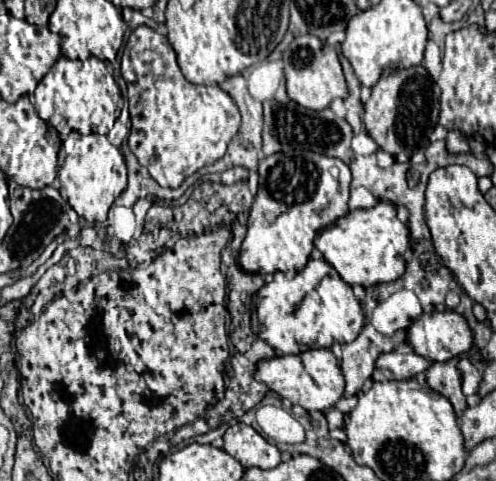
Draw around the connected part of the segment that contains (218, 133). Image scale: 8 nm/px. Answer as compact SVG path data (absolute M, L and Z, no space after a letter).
M144 25L134 29L122 53L122 77L128 85L132 121L128 147L158 185L176 189L200 167L224 157L230 139L238 133L240 111L218 85L206 87L186 81L164 35Z

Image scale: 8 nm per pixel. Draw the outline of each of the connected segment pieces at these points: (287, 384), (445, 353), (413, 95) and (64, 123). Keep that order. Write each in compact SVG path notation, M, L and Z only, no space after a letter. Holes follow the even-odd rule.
M310 349L310 351L304 351L302 355L282 355L272 359L262 359L256 363L254 379L266 383L268 389L276 391L282 399L288 399L292 405L302 405L306 411L328 411L344 393L344 375L330 349Z
M424 311L422 319L414 319L414 323L406 327L406 343L414 353L428 361L448 361L472 347L472 331L464 317L456 311Z
M418 65L396 69L380 77L372 87L370 99L364 103L364 125L380 149L388 151L394 159L410 159L414 149L424 149L428 145L428 133L434 131L438 113L440 101L434 91L432 77L422 65Z
M61 57L34 91L34 107L38 115L46 123L56 127L56 131L62 137L62 143L68 139L68 136L64 137L70 131L78 131L82 135L108 133L116 121L118 99L120 99L120 87L116 85L114 77L108 73L106 65L96 57L90 57L86 61L70 61L66 57ZM56 95L60 97L60 103L54 103L58 99Z

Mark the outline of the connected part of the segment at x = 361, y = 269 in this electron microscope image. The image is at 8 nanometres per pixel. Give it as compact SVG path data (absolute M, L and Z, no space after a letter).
M378 201L374 207L354 209L336 219L330 227L320 231L314 239L314 247L348 285L372 287L378 283L396 281L404 273L404 253L410 247L410 239L408 227L398 221L394 205L390 201Z

